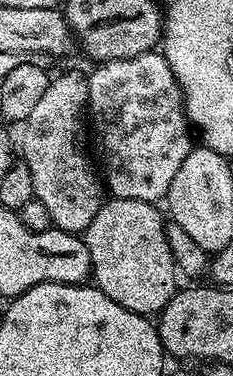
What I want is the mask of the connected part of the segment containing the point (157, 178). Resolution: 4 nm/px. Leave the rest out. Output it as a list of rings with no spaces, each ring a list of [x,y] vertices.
[[[156,49],[148,50],[145,54],[140,54],[134,58],[127,60],[111,60],[103,62],[92,67],[94,70],[87,74],[89,84],[89,105],[87,111],[88,121],[91,123],[91,134],[97,137],[97,154],[101,157],[99,162],[99,170],[103,175],[104,185],[107,187],[108,193],[114,198],[126,198],[127,200],[143,200],[144,202],[160,203],[168,195],[171,188],[171,180],[175,180],[175,172],[179,172],[179,164],[183,164],[183,160],[187,160],[191,143],[189,143],[189,134],[191,138],[191,127],[189,118],[185,114],[185,98],[181,94],[179,84],[175,80],[175,76],[171,72],[171,64],[167,64],[164,54]]]

